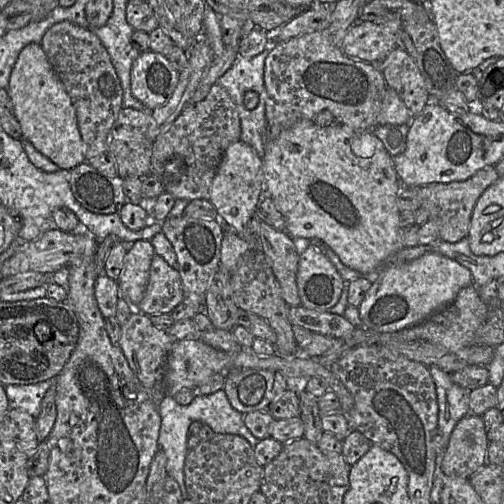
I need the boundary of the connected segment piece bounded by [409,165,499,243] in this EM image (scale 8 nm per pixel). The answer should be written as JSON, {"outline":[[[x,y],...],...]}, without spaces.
{"outline":[[[487,165],[464,181],[449,183],[431,183],[416,187],[409,187],[417,194],[424,208],[438,229],[438,238],[442,241],[455,243],[467,237],[474,206],[481,194],[498,178],[495,165]]]}

